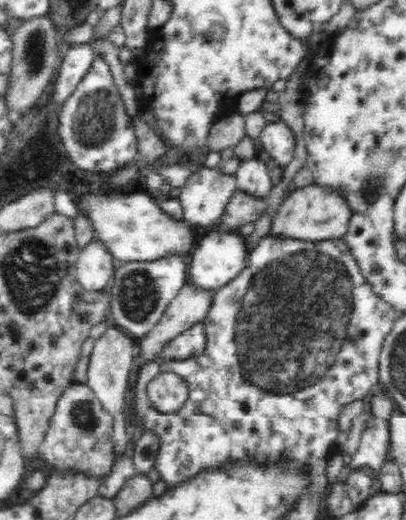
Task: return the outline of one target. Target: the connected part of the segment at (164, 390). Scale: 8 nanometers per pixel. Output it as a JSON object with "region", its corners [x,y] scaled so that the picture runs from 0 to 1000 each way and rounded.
{"region":[[[436,710],[384,721],[362,737],[360,752],[369,775],[394,794],[443,790],[466,762],[463,738]]]}

